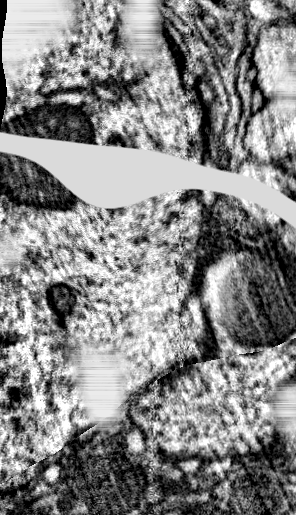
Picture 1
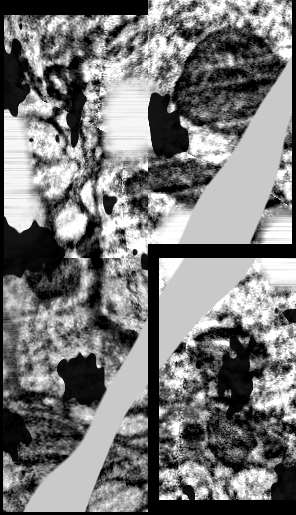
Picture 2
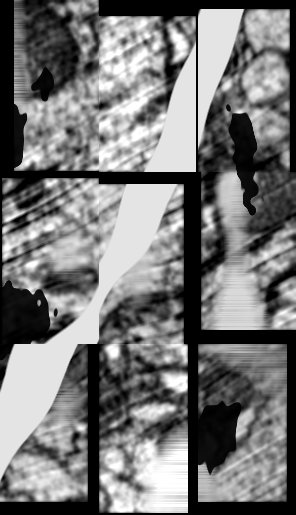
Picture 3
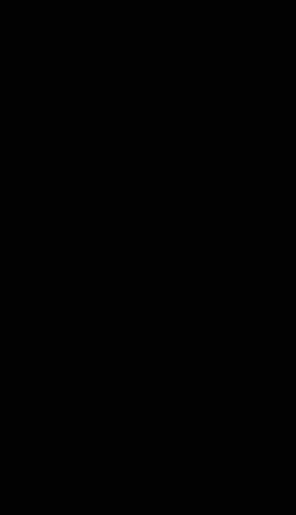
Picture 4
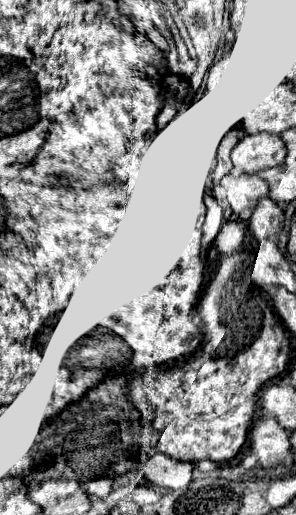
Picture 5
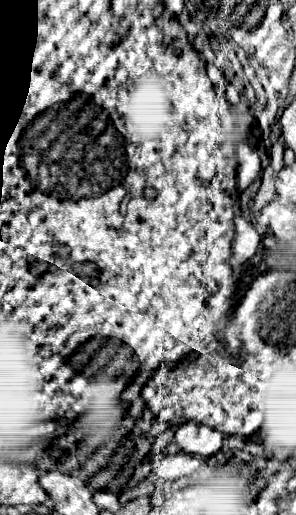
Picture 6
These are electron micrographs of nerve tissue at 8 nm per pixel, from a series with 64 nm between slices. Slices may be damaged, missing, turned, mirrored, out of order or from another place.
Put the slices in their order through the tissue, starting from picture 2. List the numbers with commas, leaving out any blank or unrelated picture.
2, 5, 6, 3, 1

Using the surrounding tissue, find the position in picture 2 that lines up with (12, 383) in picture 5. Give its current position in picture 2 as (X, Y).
(283, 400)

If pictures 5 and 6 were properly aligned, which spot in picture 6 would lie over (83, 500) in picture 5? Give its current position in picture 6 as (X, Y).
(93, 510)

